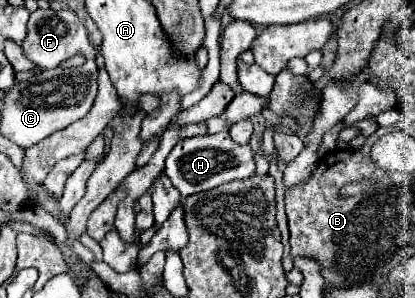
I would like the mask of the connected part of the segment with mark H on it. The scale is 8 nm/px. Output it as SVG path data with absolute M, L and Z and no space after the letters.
M221 131L205 137L191 137L189 141L179 141L173 151L165 159L165 175L171 179L173 187L181 193L181 197L189 197L193 193L209 191L217 185L223 185L233 179L245 179L255 173L251 145L239 145L231 139L229 131Z

